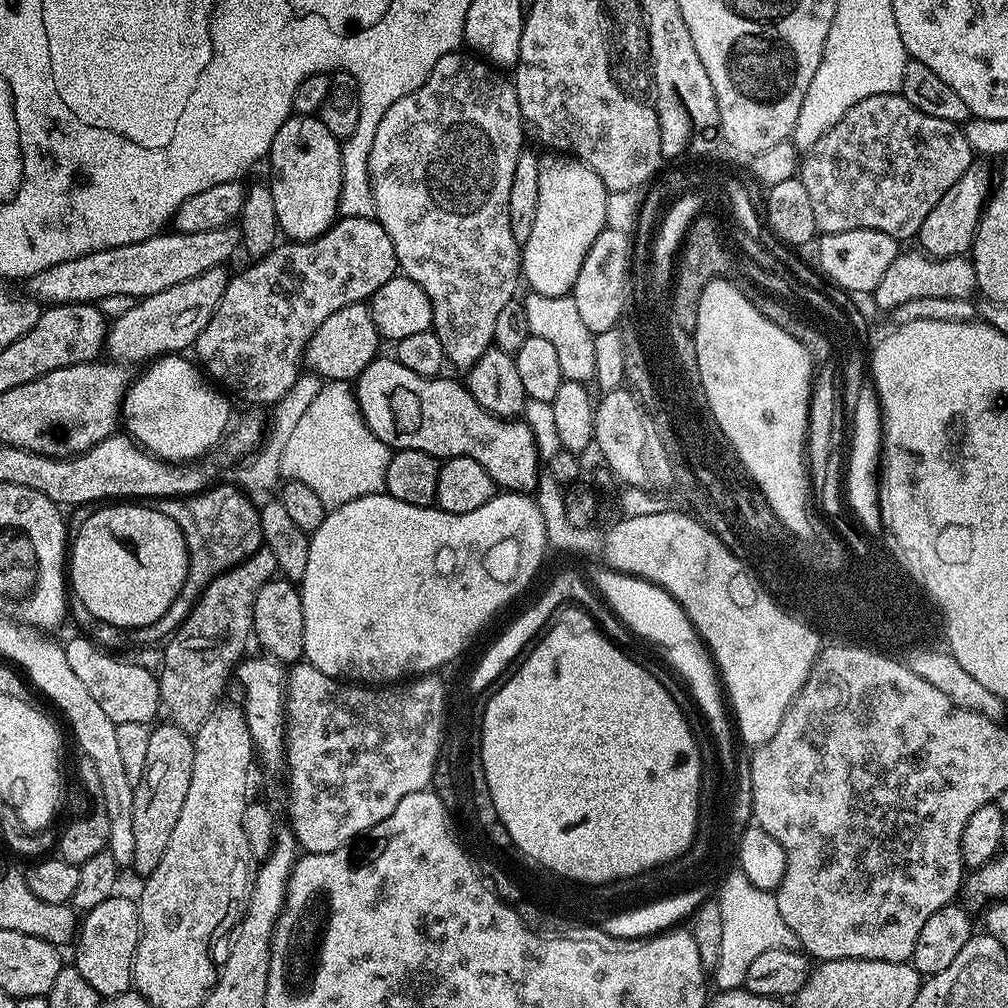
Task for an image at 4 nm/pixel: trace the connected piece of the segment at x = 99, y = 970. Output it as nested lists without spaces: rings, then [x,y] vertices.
[[[123,894],[111,896],[106,898],[106,902],[89,908],[83,913],[78,924],[78,935],[74,940],[74,949],[76,948],[74,967],[78,970],[78,974],[82,974],[82,978],[86,978],[86,982],[90,982],[90,986],[94,986],[94,990],[98,990],[98,994],[102,998],[121,996],[123,992],[127,992],[132,988],[132,963],[134,962],[134,954],[139,941],[139,903],[133,897],[131,900],[130,897],[123,896]]]

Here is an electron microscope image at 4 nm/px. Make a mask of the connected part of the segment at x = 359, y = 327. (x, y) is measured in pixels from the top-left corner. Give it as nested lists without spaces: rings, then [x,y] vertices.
[[[367,303],[351,304],[350,306],[342,306],[342,310],[334,310],[334,314],[330,314],[330,318],[326,318],[326,322],[322,322],[322,326],[318,326],[318,330],[314,330],[314,334],[308,340],[308,345],[304,351],[303,363],[312,372],[317,372],[320,376],[325,376],[328,382],[352,382],[356,377],[362,374],[362,370],[366,370],[366,366],[370,366],[370,362],[377,359],[376,352],[382,345],[382,337],[380,331],[374,326],[374,318],[372,317],[371,307]]]

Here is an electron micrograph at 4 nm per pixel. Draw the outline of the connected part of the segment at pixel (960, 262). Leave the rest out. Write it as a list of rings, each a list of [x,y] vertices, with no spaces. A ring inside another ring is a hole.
[[[913,250],[901,251],[894,262],[890,262],[886,274],[882,274],[882,282],[878,282],[874,299],[878,307],[891,310],[914,298],[969,298],[976,291],[974,266],[967,255],[947,256],[938,260],[934,256]]]

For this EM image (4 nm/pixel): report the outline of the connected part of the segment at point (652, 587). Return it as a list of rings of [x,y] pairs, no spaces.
[[[603,570],[596,576],[594,588],[602,597],[604,604],[611,609],[630,631],[633,637],[641,636],[652,644],[657,644],[661,650],[687,647],[688,644],[701,644],[701,639],[696,628],[682,610],[682,606],[666,590],[648,580],[640,580],[627,572]]]

